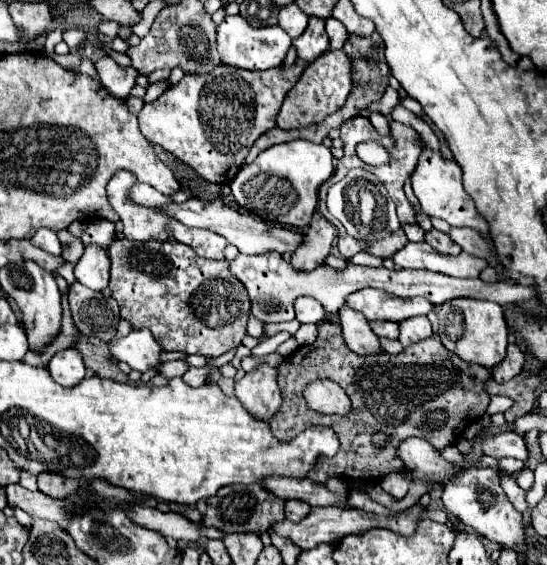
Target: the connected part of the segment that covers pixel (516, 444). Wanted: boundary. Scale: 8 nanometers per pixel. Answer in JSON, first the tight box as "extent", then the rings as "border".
{"extent":[483,432,527,460],"border":[[[505,432],[505,434],[497,434],[493,438],[487,438],[483,442],[483,452],[487,456],[493,456],[493,458],[511,456],[511,458],[525,460],[527,458],[527,444],[525,444],[521,434]]]}

